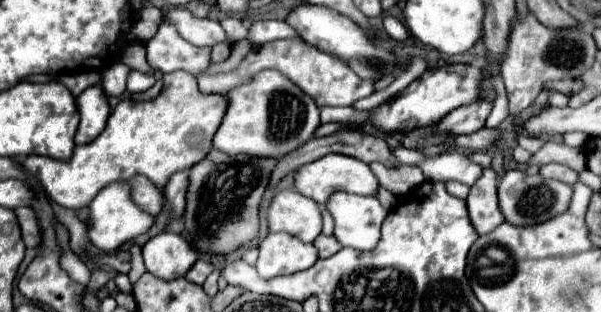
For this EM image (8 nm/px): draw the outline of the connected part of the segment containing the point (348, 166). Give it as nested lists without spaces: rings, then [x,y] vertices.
[[[337,153],[321,157],[313,163],[307,163],[295,171],[295,189],[299,193],[311,197],[319,205],[325,205],[329,195],[335,191],[347,191],[347,193],[357,193],[357,195],[375,195],[377,187],[379,187],[377,177],[371,173],[367,163],[347,157],[347,155],[337,155]]]

